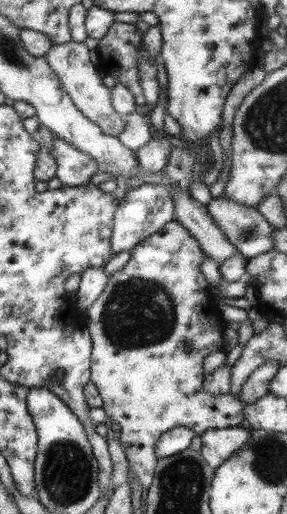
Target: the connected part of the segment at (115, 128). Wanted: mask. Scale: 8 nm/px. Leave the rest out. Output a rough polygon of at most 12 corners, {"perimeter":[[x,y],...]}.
{"perimeter":[[83,42],[43,57],[74,107],[108,136],[123,129]]}

